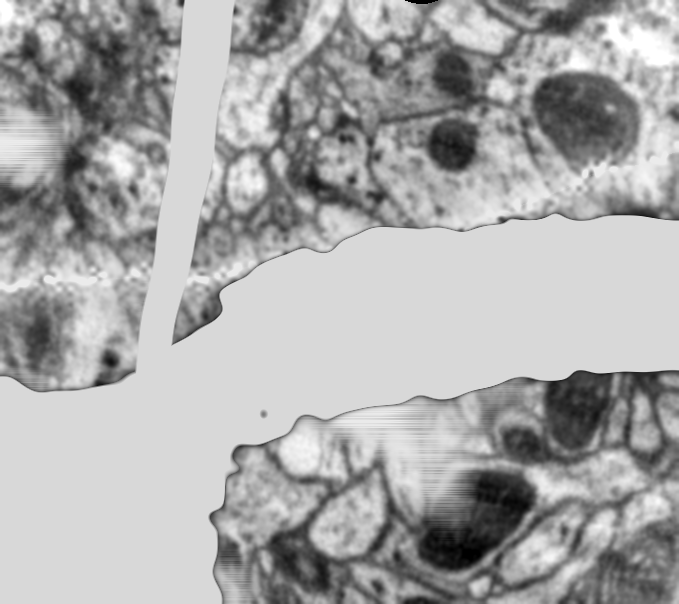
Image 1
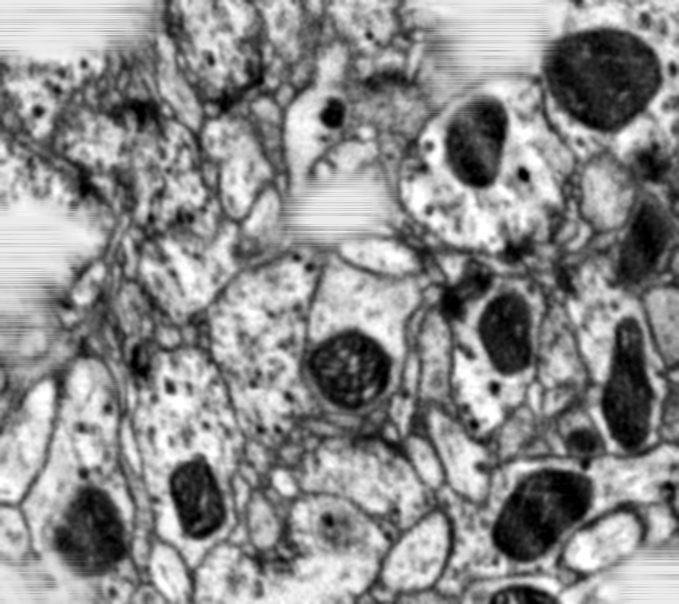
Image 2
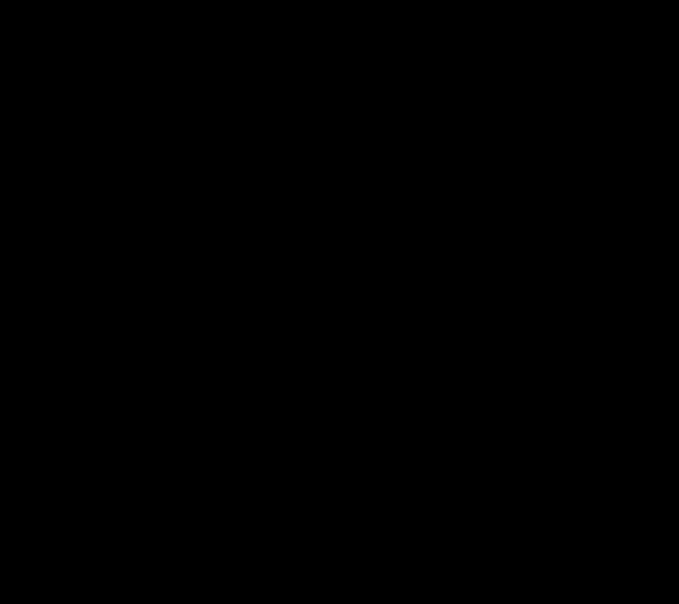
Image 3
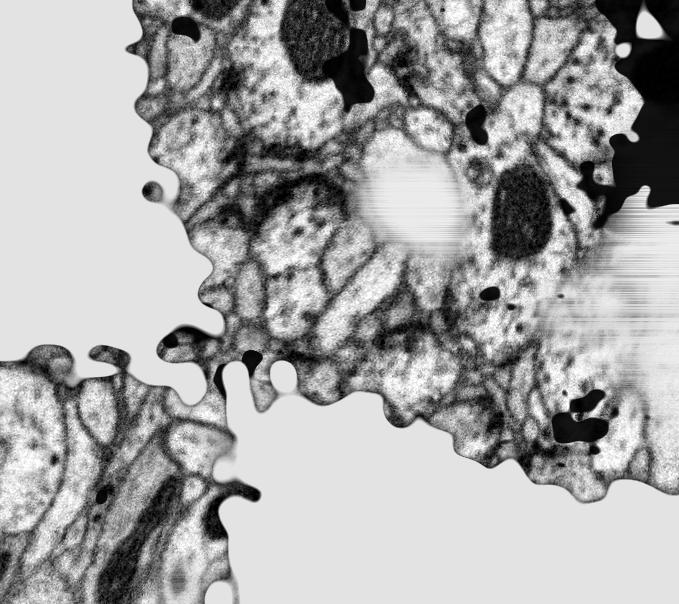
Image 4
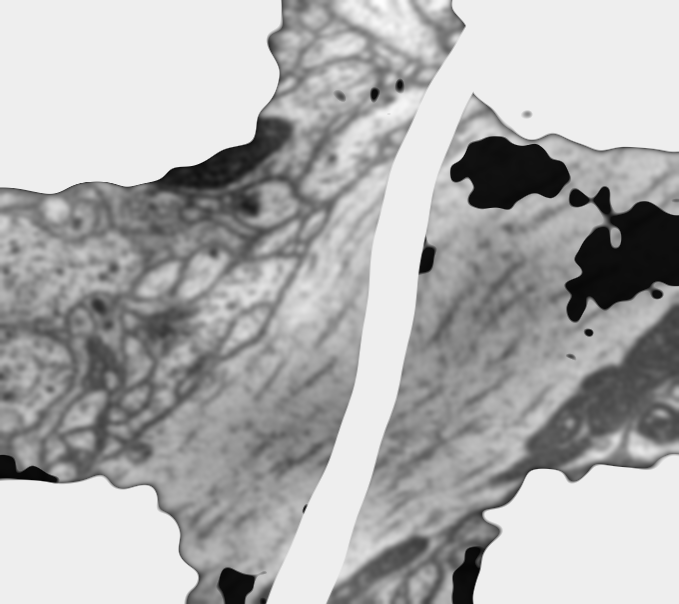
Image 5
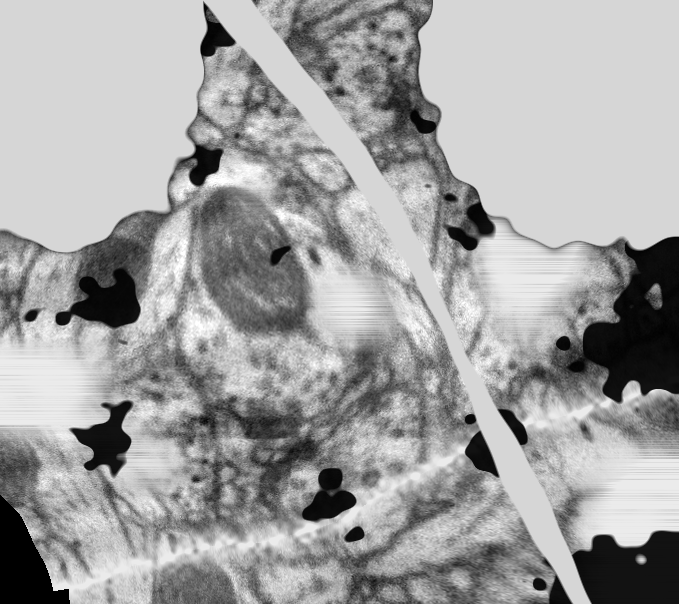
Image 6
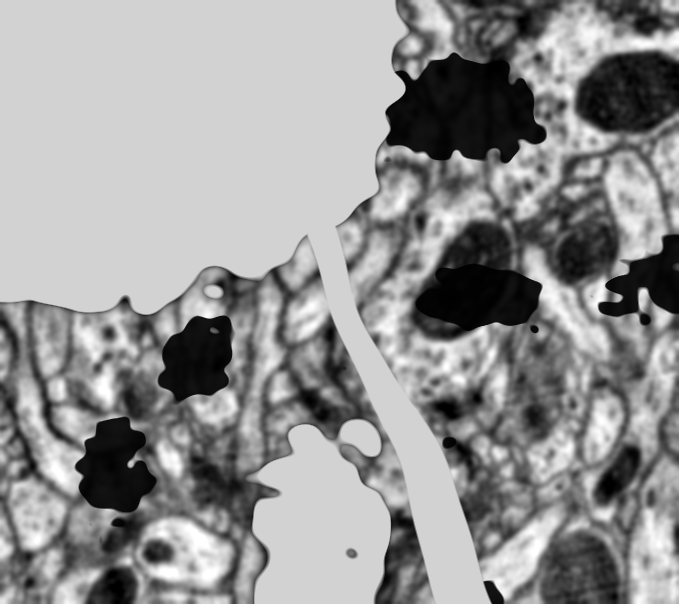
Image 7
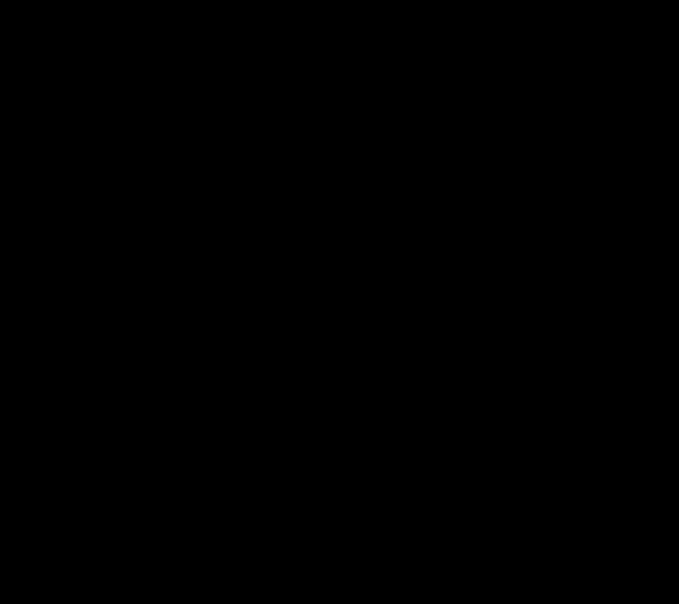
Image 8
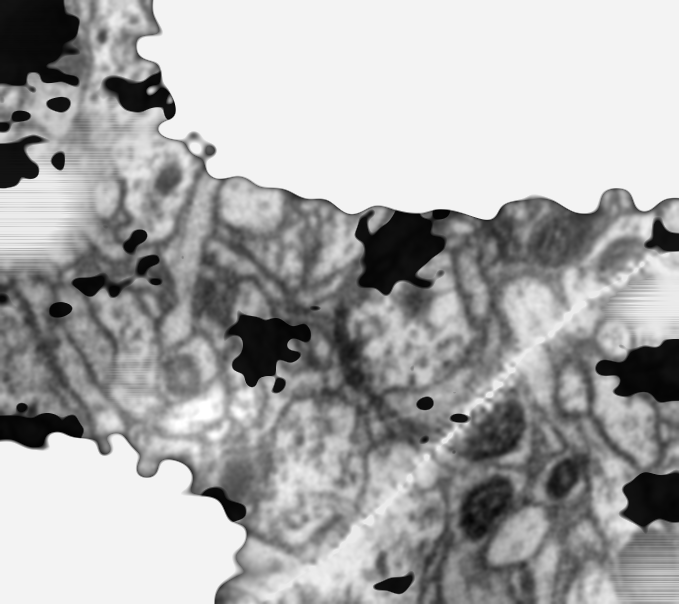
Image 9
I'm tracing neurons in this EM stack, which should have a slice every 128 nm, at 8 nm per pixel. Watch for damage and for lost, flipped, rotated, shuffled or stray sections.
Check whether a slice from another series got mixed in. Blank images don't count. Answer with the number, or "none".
5

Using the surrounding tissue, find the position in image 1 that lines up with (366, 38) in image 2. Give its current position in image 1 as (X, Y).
(373, 26)

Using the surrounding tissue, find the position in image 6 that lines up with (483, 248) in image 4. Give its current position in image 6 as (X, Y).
(310, 296)

